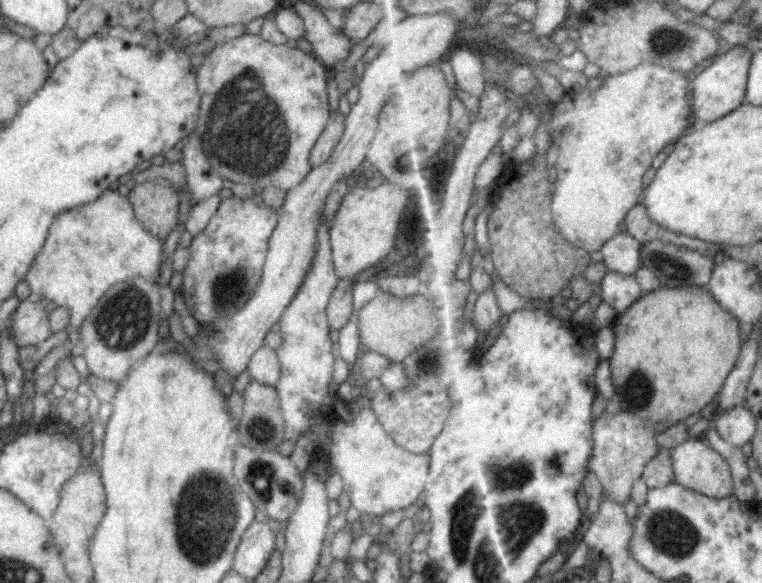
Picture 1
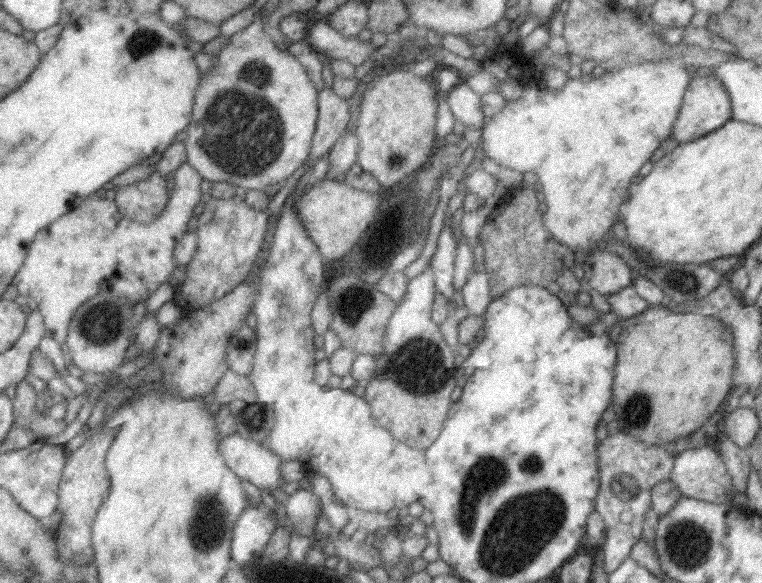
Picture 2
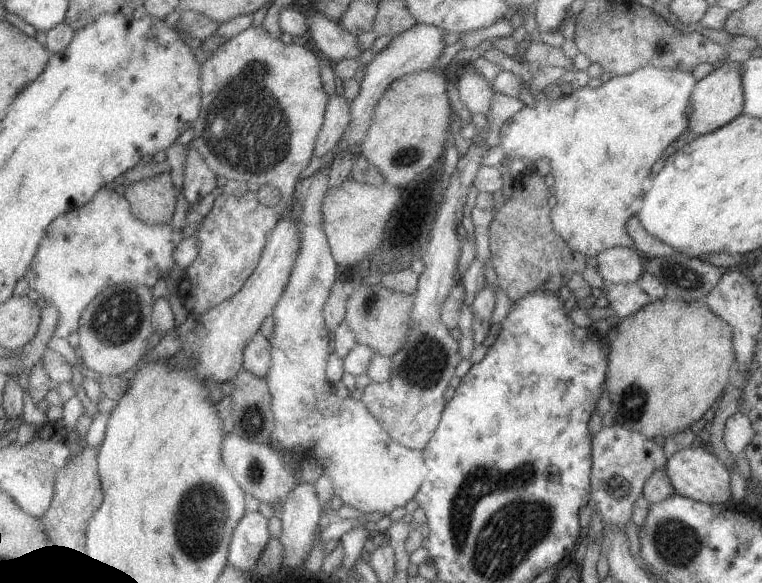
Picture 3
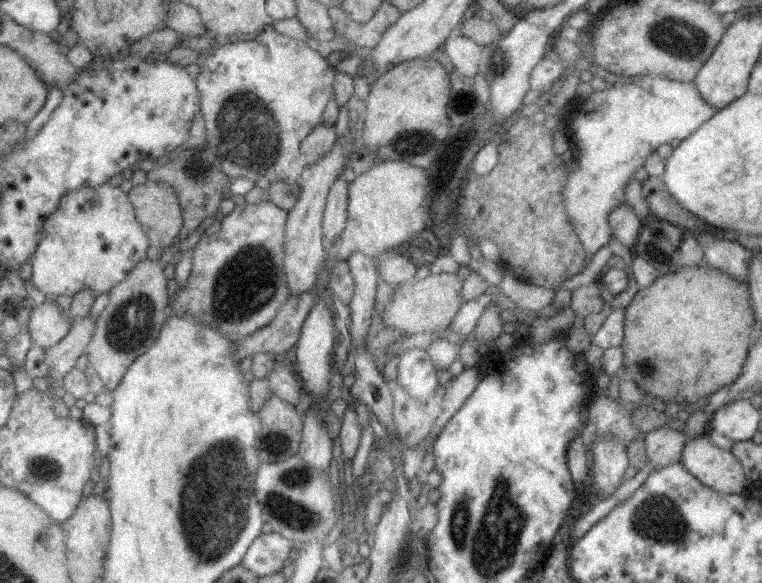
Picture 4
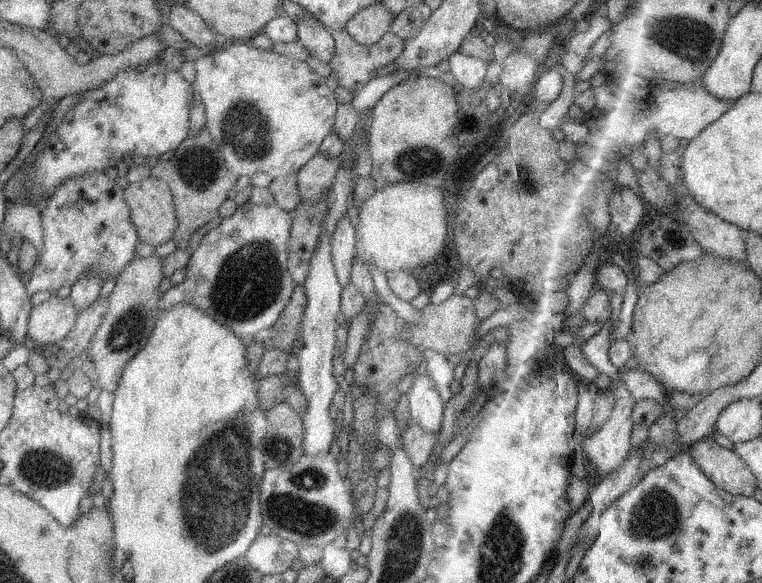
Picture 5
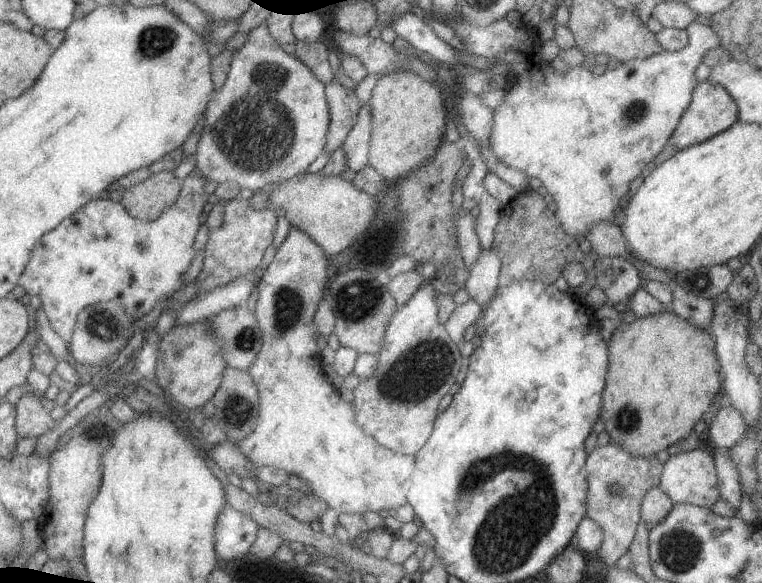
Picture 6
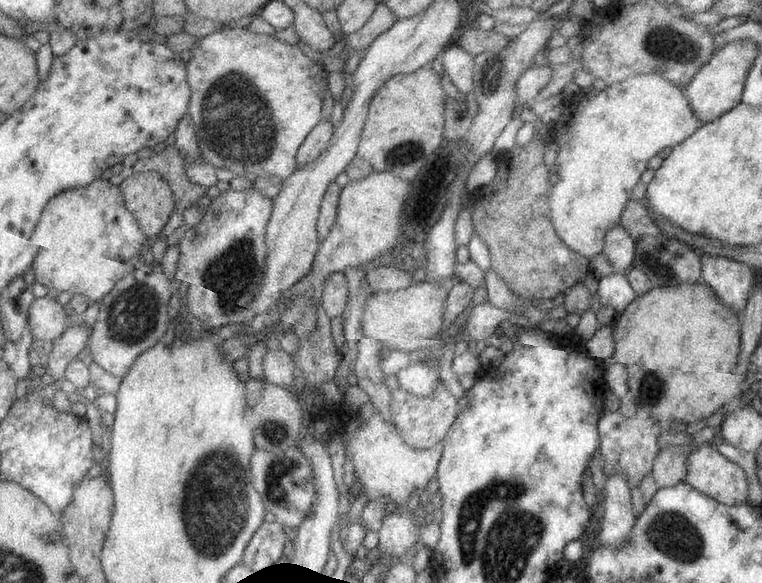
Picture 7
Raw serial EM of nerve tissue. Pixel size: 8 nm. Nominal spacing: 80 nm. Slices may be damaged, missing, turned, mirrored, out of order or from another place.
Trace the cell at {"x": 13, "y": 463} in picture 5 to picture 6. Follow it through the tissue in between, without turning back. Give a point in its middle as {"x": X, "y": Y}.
{"x": 21, "y": 484}

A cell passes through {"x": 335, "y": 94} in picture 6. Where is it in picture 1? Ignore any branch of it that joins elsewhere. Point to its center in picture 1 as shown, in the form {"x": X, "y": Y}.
{"x": 320, "y": 150}

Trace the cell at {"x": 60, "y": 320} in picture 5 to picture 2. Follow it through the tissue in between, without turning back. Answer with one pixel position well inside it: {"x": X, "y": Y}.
{"x": 1, "y": 324}

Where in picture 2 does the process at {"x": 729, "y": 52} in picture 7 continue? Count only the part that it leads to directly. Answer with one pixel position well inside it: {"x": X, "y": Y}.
{"x": 705, "y": 107}

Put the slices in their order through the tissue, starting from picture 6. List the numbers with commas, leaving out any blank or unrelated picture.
6, 2, 3, 1, 7, 4, 5

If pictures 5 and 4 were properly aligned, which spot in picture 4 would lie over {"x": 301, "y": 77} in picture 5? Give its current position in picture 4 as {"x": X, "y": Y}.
{"x": 298, "y": 56}

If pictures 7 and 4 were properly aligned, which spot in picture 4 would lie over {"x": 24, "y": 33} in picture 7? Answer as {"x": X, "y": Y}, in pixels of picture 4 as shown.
{"x": 34, "y": 45}

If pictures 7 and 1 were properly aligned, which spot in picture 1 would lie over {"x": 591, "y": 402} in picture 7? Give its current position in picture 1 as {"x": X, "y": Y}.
{"x": 583, "y": 395}

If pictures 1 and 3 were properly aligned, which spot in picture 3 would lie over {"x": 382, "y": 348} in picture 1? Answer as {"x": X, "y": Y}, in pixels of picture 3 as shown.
{"x": 381, "y": 343}

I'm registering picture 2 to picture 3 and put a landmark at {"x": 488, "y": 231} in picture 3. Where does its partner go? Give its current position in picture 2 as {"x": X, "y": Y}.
{"x": 479, "y": 233}

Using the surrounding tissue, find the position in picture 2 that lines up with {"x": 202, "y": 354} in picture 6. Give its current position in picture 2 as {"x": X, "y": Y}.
{"x": 193, "y": 356}

